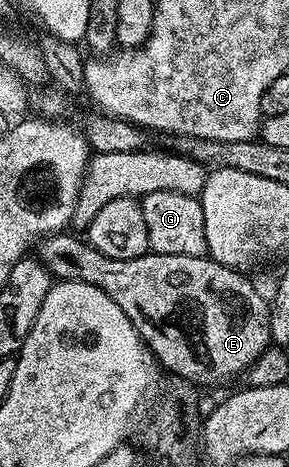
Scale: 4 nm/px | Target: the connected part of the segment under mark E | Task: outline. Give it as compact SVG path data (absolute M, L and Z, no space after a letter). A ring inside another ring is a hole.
M59 233L47 235L36 247L36 257L50 270L55 280L75 279L88 285L96 285L132 321L139 335L150 348L155 359L163 368L166 367L171 376L181 376L190 379L197 385L203 383L218 383L221 379L230 379L233 375L241 376L260 356L271 346L270 337L270 309L268 299L254 288L254 283L243 272L216 262L206 255L196 257L184 257L183 255L155 255L147 253L131 259L117 259L116 257L104 257L85 238L77 239L71 233ZM191 303L202 316L198 323L202 326L202 332L198 339L202 342L202 351L206 354L206 363L194 363L194 351L186 340L186 331L182 328L182 319L186 315L186 306Z

